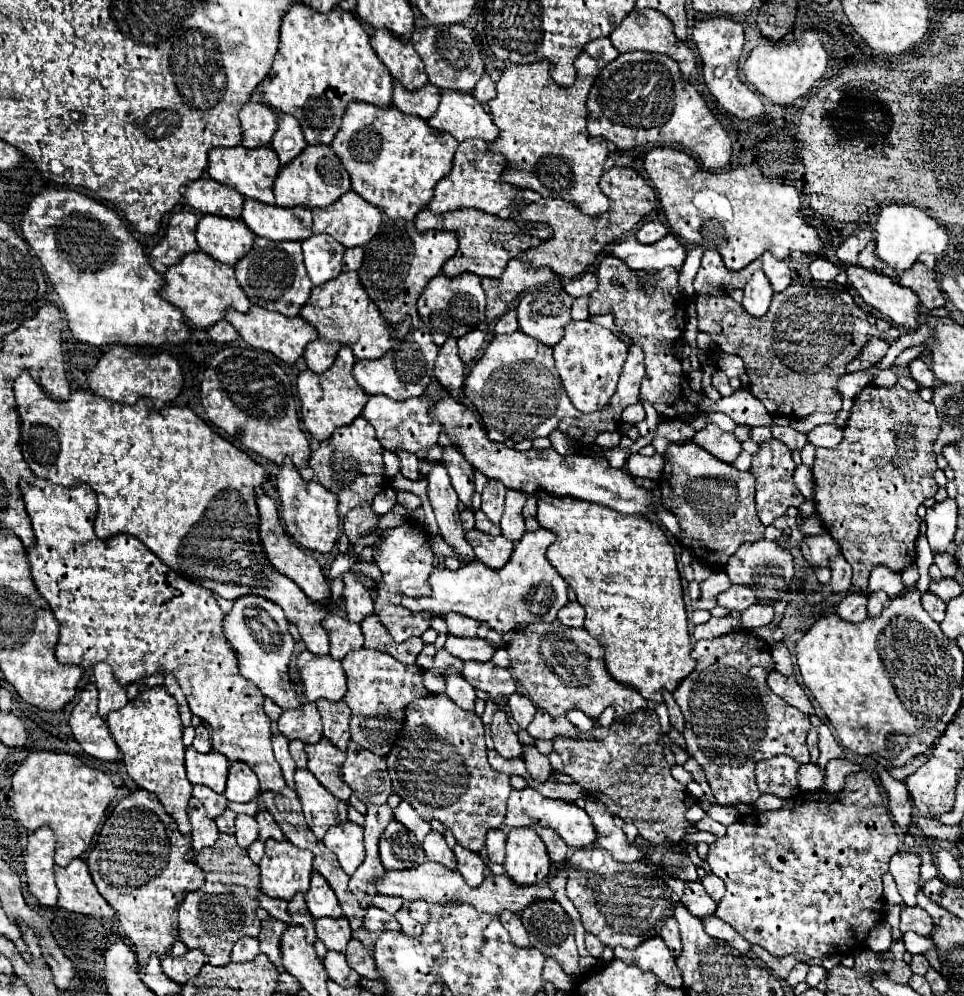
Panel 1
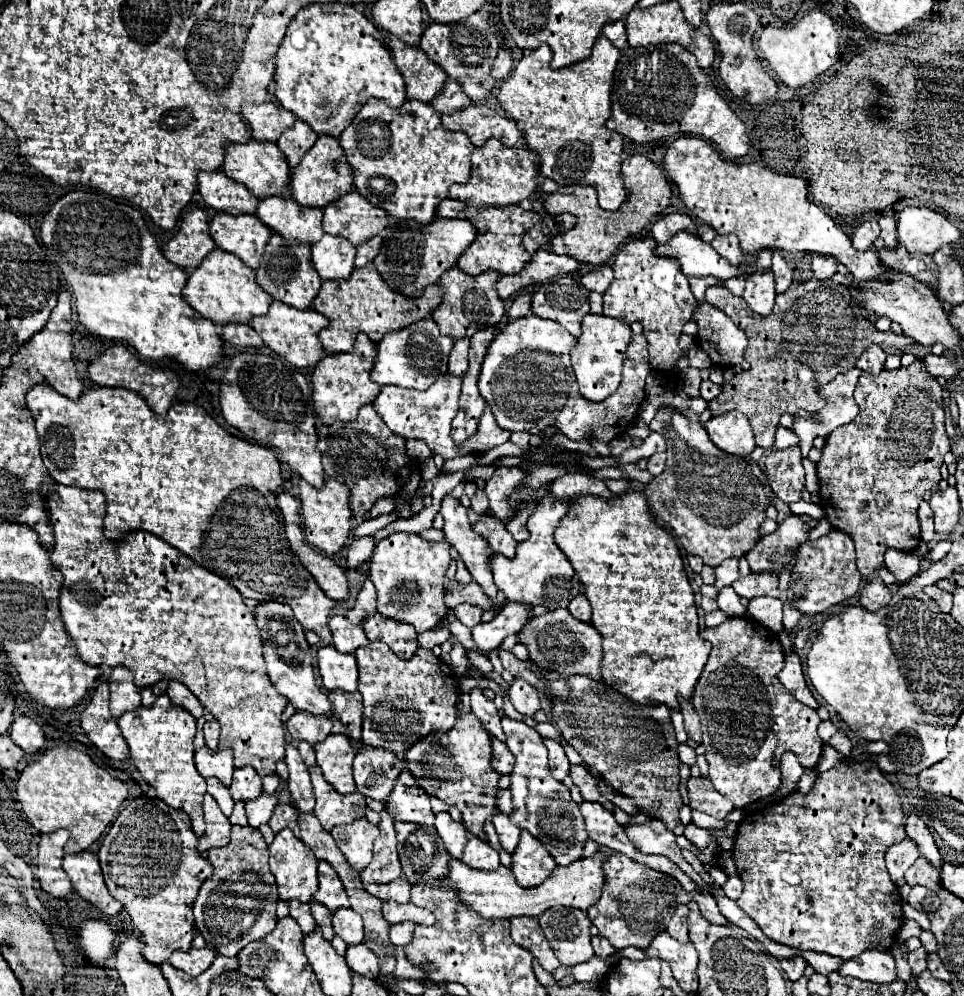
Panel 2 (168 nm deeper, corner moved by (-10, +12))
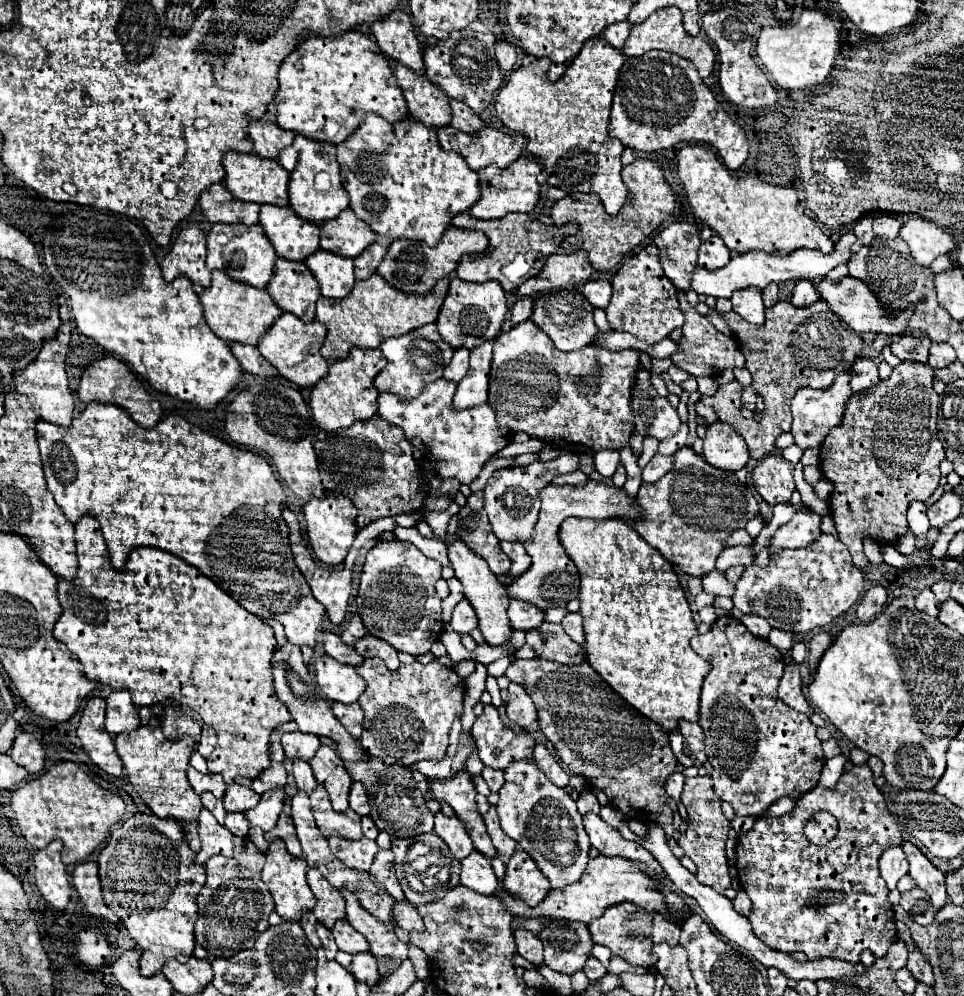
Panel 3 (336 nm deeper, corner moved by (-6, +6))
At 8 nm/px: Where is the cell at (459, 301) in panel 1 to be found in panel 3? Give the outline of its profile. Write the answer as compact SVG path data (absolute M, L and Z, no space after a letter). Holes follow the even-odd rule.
M455 277L449 283L447 297L439 311L437 329L439 329L441 339L445 343L449 343L453 349L459 349L459 347L473 349L473 347L481 345L483 341L489 341L499 335L505 313L507 313L507 299L505 299L505 291L499 287L499 283L495 283L495 281L467 283L467 281L461 281Z

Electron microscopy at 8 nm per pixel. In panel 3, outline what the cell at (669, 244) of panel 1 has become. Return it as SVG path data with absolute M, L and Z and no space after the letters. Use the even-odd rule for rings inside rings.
M845 233L839 243L835 245L835 251L825 255L821 251L813 251L813 249L797 249L791 255L771 255L765 251L749 251L743 255L735 255L729 265L721 267L719 271L707 271L707 267L695 267L695 271L691 273L691 289L695 289L697 293L705 293L705 295L715 295L715 297L731 297L735 291L743 289L743 287L757 287L757 289L765 289L771 281L775 283L783 283L787 279L815 279L815 277L825 277L833 267L847 263L851 259L851 245L855 243L855 235L853 233Z

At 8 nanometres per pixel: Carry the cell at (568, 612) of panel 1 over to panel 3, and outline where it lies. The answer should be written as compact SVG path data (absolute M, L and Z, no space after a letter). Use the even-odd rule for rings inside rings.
M567 613L565 619L563 619L563 629L565 633L579 645L585 643L585 633L583 633L583 617L581 613Z

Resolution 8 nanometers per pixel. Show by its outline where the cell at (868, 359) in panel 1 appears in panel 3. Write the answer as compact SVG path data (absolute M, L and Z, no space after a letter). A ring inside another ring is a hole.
M859 357L851 367L851 389L853 389L853 393L865 391L877 383L879 383L877 363L873 363L867 357Z

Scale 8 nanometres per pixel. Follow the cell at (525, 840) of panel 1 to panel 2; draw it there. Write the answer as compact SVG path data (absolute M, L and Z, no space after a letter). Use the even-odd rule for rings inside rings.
M521 833L519 845L513 851L511 871L521 887L537 887L541 885L551 871L555 869L555 861L551 855L531 837L531 833Z

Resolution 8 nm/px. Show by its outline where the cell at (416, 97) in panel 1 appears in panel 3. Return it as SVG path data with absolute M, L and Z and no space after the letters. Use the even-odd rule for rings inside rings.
M451 99L451 123L449 125L455 127L455 129L459 129L459 131L473 133L473 131L477 131L477 129L483 127L483 121L463 101Z

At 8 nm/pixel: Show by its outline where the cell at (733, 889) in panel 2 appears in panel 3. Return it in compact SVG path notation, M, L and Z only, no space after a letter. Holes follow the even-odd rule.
M743 889L737 891L737 897L733 899L733 907L735 907L735 911L739 911L743 915L749 915L749 911L751 911L751 899L747 897L747 893Z

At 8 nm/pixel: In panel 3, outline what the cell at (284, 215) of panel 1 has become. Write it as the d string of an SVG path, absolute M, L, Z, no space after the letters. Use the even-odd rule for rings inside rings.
M261 205L259 225L279 257L303 261L319 249L319 225L299 219L289 207Z

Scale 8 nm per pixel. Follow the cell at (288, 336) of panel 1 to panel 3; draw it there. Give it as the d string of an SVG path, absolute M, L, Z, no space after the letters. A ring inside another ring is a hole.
M283 313L283 315L279 315L279 321L273 323L265 331L263 339L259 339L257 349L279 371L279 375L283 375L285 379L289 379L291 383L295 383L299 387L311 387L319 379L323 379L329 369L327 359L323 359L319 353L325 335L327 335L327 329L323 323L319 323L319 321L303 323L295 315Z

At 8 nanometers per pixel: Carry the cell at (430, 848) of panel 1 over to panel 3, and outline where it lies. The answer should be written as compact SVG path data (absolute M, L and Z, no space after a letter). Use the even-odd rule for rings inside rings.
M443 813L435 815L435 833L447 843L449 851L455 859L463 859L473 851L471 837L467 835L467 829L457 817L447 817Z

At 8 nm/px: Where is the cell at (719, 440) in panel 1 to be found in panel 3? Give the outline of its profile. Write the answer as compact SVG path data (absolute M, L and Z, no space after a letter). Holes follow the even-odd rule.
M715 421L707 427L707 435L703 439L703 457L713 467L737 471L747 465L749 451L743 437L729 423Z

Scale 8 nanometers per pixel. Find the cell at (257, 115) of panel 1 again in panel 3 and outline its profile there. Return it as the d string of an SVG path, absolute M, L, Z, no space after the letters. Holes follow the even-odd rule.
M261 119L249 121L249 135L255 143L253 151L259 157L267 157L267 159L277 159L279 151L283 147L291 145L293 139L295 139L295 133L281 129L277 123L261 121Z

